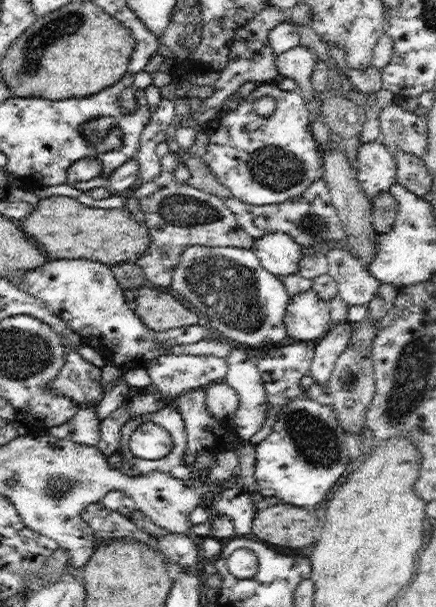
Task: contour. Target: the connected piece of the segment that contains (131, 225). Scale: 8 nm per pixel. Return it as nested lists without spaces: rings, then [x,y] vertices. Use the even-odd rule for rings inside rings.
[[[50,196],[49,198],[41,199],[35,208],[35,212],[31,212],[31,216],[25,218],[21,230],[25,230],[31,240],[39,244],[43,244],[49,254],[49,260],[55,258],[71,258],[71,256],[83,256],[87,260],[99,260],[103,264],[113,266],[117,263],[125,261],[135,261],[142,254],[148,251],[150,241],[150,232],[146,223],[140,223],[133,216],[131,212],[125,207],[121,208],[89,208],[83,206],[77,199],[70,198],[69,196]]]

